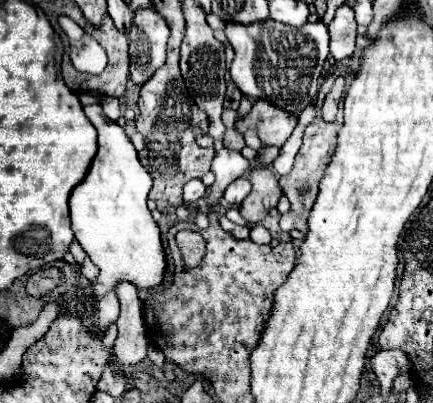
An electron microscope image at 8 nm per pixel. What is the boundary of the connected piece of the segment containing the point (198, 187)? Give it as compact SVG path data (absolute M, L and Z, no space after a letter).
M193 178L189 180L189 184L185 184L185 190L183 190L183 198L185 198L185 204L195 204L201 196L205 196L205 184L199 180L199 178Z

